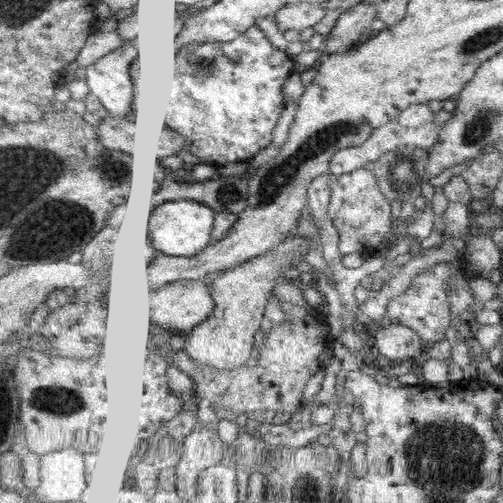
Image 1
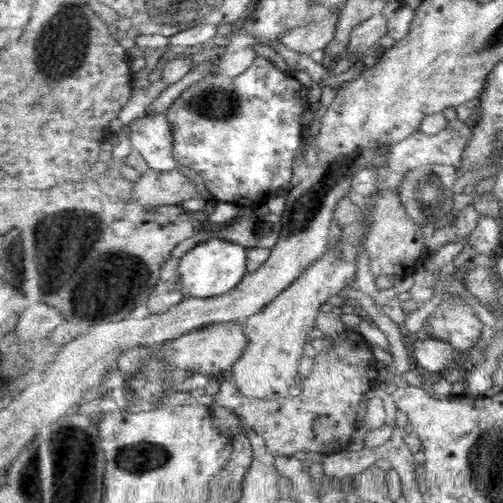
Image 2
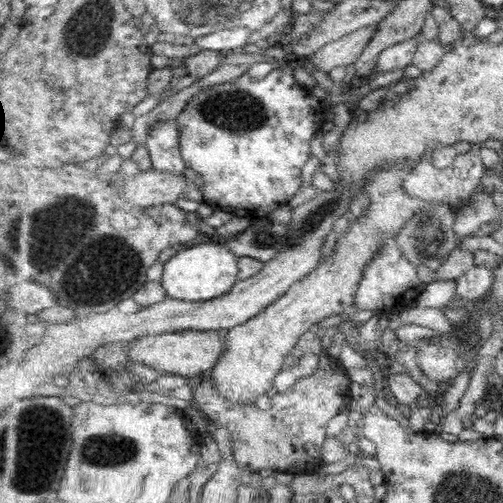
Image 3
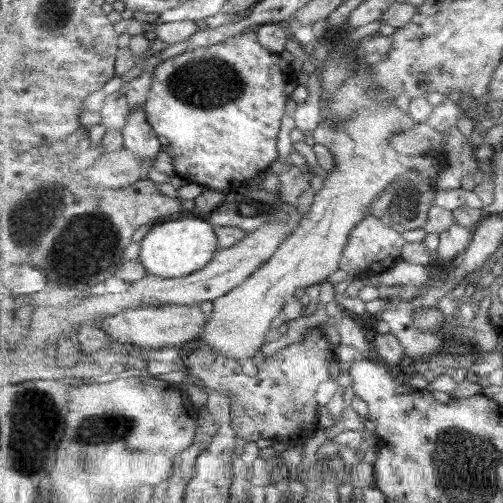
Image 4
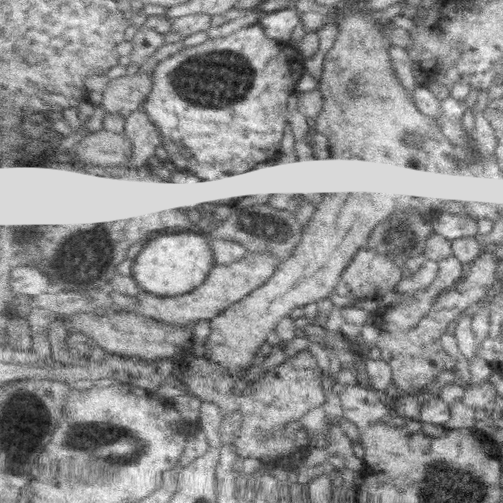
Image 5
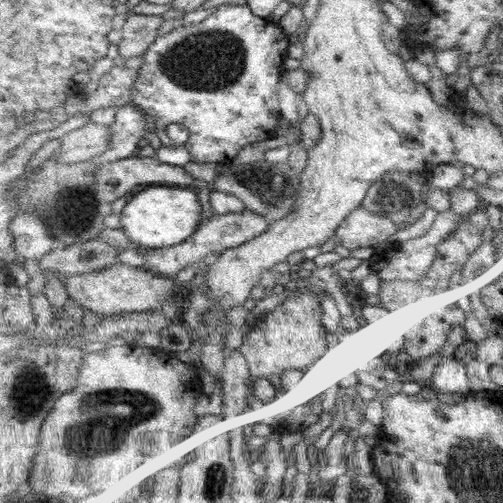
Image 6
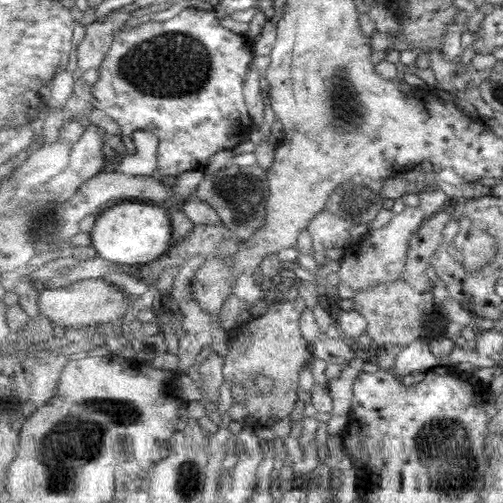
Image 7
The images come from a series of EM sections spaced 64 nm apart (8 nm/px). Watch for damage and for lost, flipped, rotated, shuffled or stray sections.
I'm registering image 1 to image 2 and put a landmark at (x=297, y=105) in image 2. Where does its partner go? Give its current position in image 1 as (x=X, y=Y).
(x=282, y=75)

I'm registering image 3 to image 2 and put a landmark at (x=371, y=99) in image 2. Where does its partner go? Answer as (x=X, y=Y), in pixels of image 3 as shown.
(x=386, y=127)

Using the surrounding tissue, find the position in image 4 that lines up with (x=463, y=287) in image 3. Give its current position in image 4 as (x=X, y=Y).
(x=445, y=242)

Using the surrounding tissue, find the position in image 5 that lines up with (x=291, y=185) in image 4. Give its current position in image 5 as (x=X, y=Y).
(x=293, y=204)

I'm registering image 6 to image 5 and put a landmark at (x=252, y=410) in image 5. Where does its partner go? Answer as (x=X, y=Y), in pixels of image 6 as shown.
(x=254, y=360)

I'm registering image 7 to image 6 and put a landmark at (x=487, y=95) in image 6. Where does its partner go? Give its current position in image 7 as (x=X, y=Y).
(x=454, y=93)

